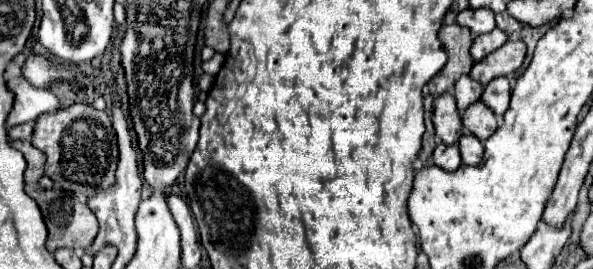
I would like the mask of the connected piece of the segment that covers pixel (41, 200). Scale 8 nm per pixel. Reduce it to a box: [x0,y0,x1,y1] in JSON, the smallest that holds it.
[30,188,98,252]

